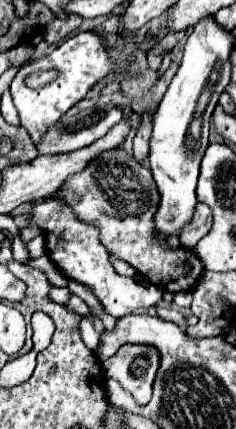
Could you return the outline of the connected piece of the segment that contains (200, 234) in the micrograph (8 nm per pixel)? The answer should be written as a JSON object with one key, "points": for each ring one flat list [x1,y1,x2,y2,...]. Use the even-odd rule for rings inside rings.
{"points":[[199,203,197,209,193,211,193,221,189,225,185,225,185,233,181,233,179,241,183,247,195,247,199,239,203,239,209,229,211,229,213,217,211,217,211,209,205,203]]}

